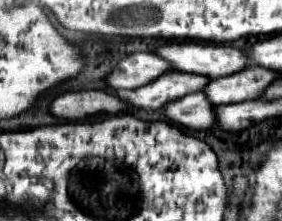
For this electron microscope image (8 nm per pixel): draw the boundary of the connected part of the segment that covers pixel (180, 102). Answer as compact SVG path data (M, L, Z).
M203 92L187 94L183 98L177 98L173 102L167 102L167 106L161 108L161 114L171 120L173 124L179 124L189 130L207 130L215 124L215 116L211 114L211 102L205 98Z

